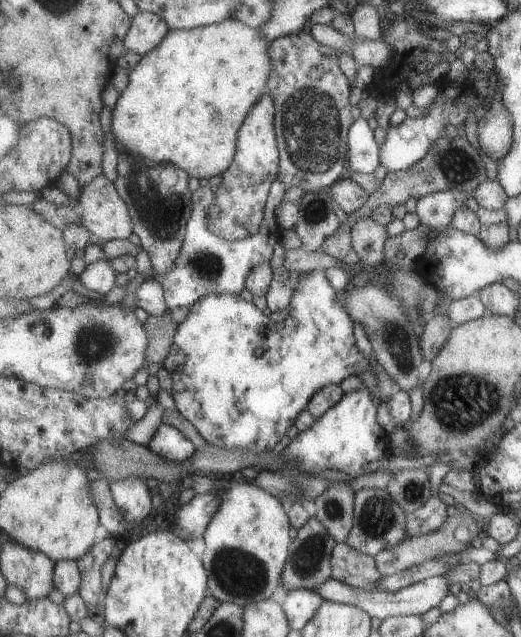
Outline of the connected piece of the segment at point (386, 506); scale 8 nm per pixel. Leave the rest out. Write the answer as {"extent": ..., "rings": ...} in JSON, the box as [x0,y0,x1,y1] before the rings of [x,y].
{"extent":[349,488,406,556],"rings":[[[365,488],[359,490],[356,497],[356,520],[349,542],[361,553],[375,556],[387,545],[397,545],[405,541],[406,509],[398,502],[388,488]]]}

